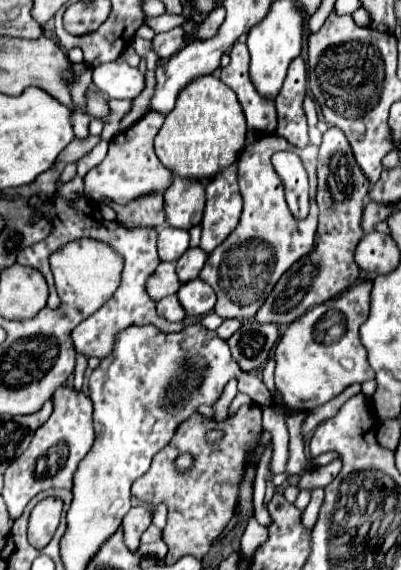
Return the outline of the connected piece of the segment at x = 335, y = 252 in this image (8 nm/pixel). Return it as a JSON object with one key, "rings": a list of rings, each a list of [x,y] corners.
{"rings":[[[330,127],[324,133],[320,155],[318,155],[318,191],[316,203],[320,209],[318,215],[318,231],[314,249],[302,257],[296,265],[292,265],[278,285],[272,289],[270,297],[256,313],[256,321],[260,323],[278,323],[288,325],[302,317],[310,307],[316,307],[354,285],[358,279],[358,265],[354,263],[354,249],[362,235],[362,211],[364,211],[364,197],[368,195],[370,181],[358,167],[348,139],[336,127]]]}

